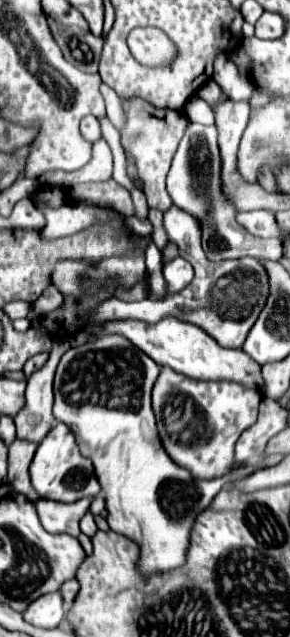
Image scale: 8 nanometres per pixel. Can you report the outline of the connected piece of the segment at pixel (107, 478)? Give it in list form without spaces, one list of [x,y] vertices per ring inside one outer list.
[[[105,334],[79,348],[69,348],[65,352],[57,366],[57,388],[53,388],[53,414],[57,420],[65,422],[71,428],[81,454],[93,462],[101,492],[105,492],[109,528],[125,538],[135,540],[135,544],[139,546],[137,570],[143,572],[145,578],[183,566],[195,518],[209,506],[213,496],[223,486],[255,470],[251,464],[247,464],[215,480],[195,480],[187,470],[177,466],[163,450],[155,426],[155,414],[151,408],[151,388],[157,376],[159,366],[147,354],[143,354],[137,346],[131,346],[131,342],[127,342],[119,334]]]

